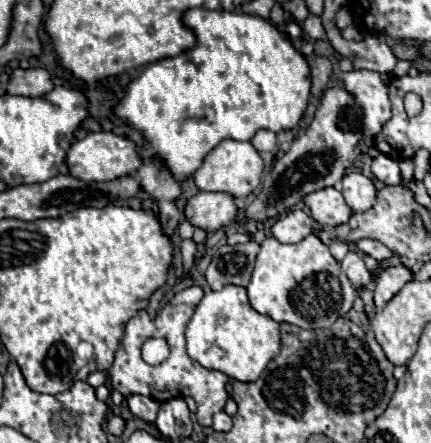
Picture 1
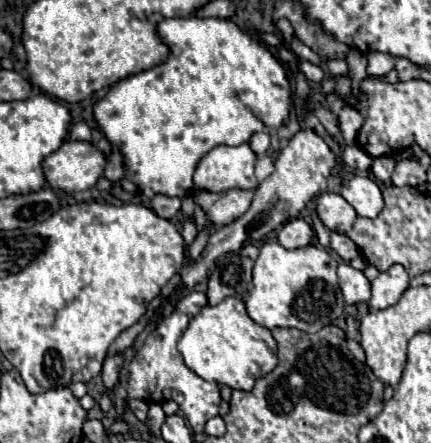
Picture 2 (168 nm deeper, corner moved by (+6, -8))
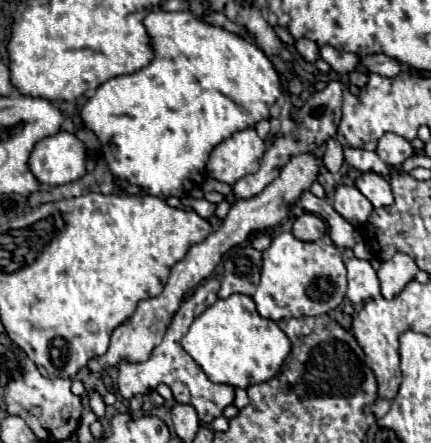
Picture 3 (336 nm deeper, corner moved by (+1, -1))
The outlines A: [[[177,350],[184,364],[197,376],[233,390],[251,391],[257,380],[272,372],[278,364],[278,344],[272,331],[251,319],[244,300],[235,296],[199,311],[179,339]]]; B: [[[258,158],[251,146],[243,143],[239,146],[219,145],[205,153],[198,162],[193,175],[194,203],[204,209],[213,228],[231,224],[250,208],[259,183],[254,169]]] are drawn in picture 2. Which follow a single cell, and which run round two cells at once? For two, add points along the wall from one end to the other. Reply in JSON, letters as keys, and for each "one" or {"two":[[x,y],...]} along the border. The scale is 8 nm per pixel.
{"A":"one","B":{"two":[[255,189],[233,188],[215,192],[195,190]]}}

